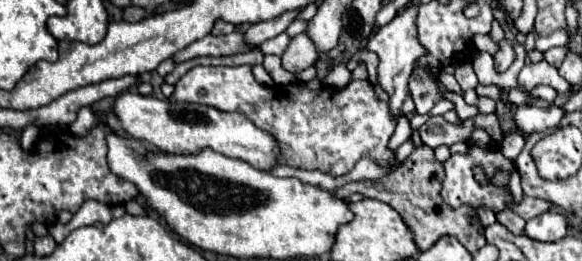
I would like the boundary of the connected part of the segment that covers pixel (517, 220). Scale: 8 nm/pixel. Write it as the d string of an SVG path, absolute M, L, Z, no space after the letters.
M503 211L501 215L497 215L497 221L501 225L505 225L513 235L523 235L525 233L525 221L519 215L515 215L513 211Z

